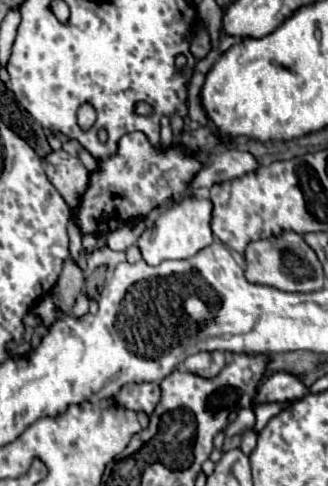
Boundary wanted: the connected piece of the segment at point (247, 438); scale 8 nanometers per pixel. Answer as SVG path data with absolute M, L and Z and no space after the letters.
M253 430L247 431L243 434L240 445L240 449L243 453L249 455L250 452L252 452L257 444L257 436L258 434Z

